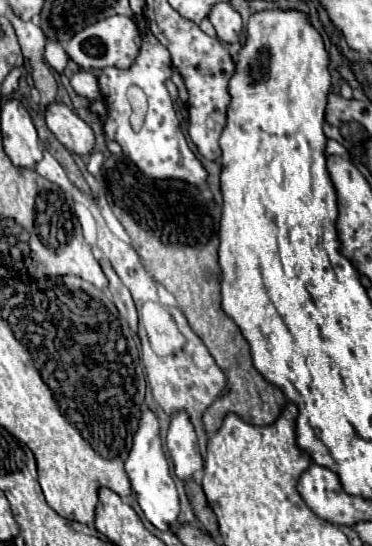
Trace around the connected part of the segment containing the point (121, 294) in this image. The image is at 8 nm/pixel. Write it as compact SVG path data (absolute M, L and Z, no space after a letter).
M104 268L104 274L106 274L108 282L110 282L110 294L114 298L114 304L118 308L118 312L122 314L122 318L126 318L132 332L138 334L138 314L136 314L134 300L130 296L130 290L120 282L120 278L116 276L116 272L112 268Z

